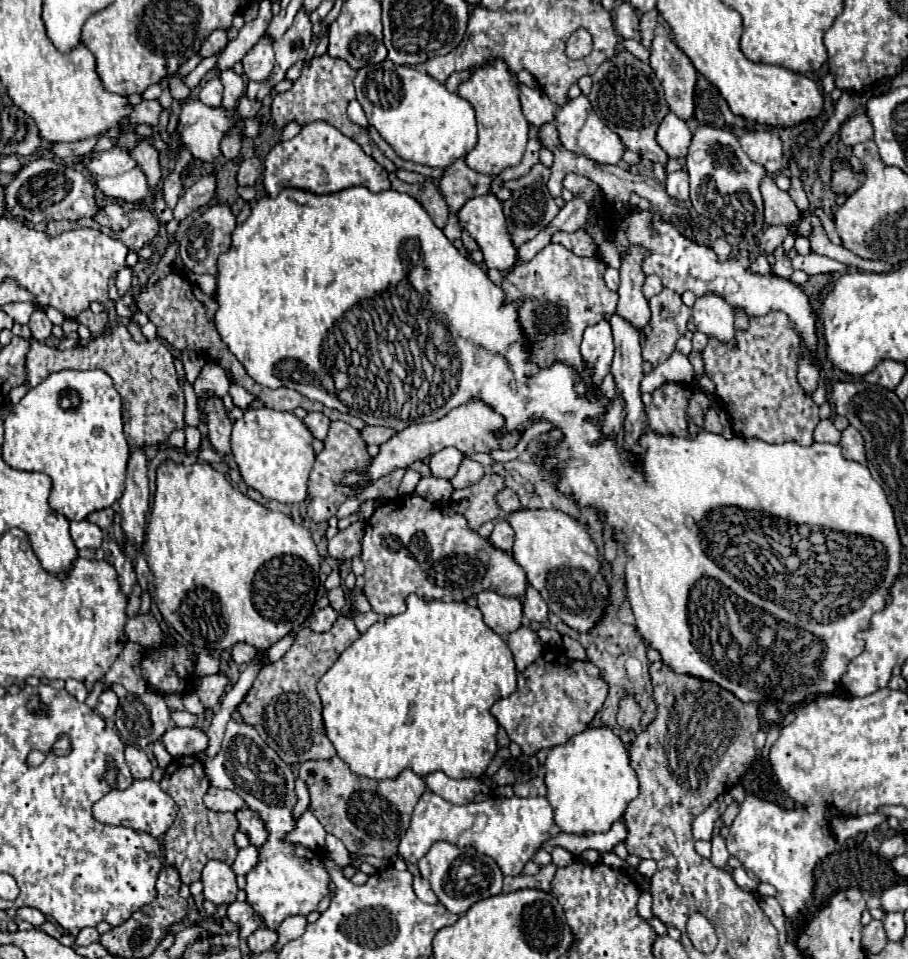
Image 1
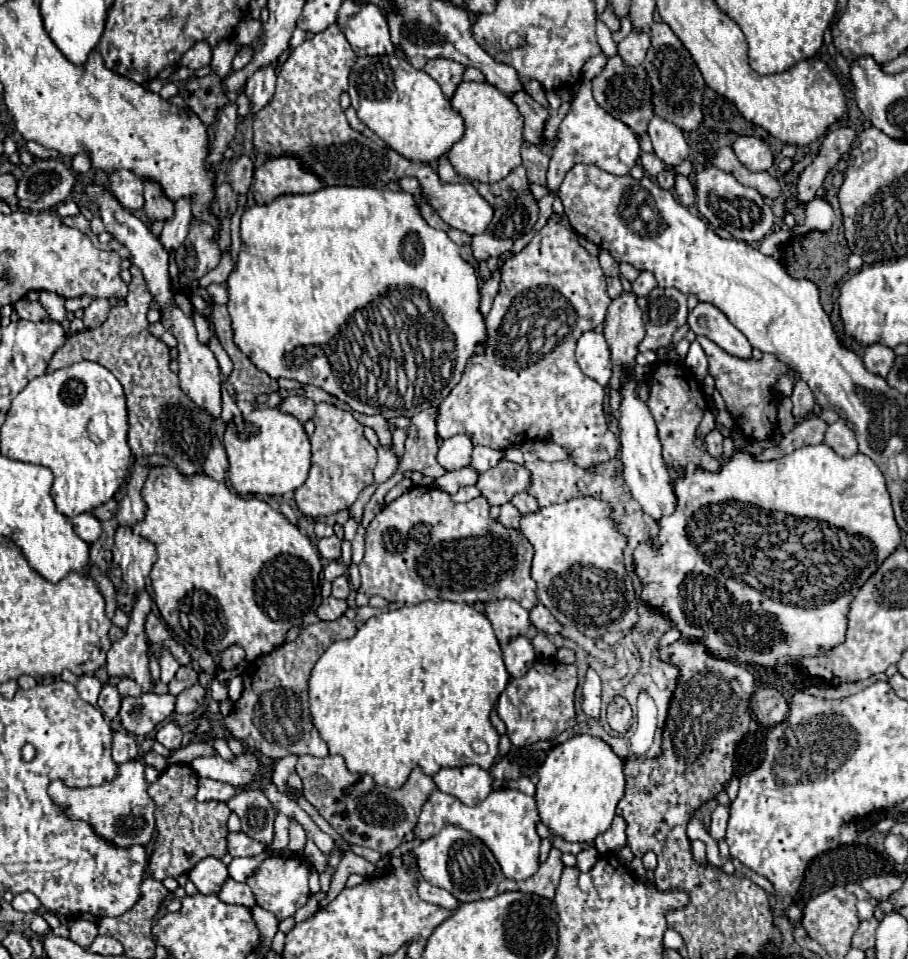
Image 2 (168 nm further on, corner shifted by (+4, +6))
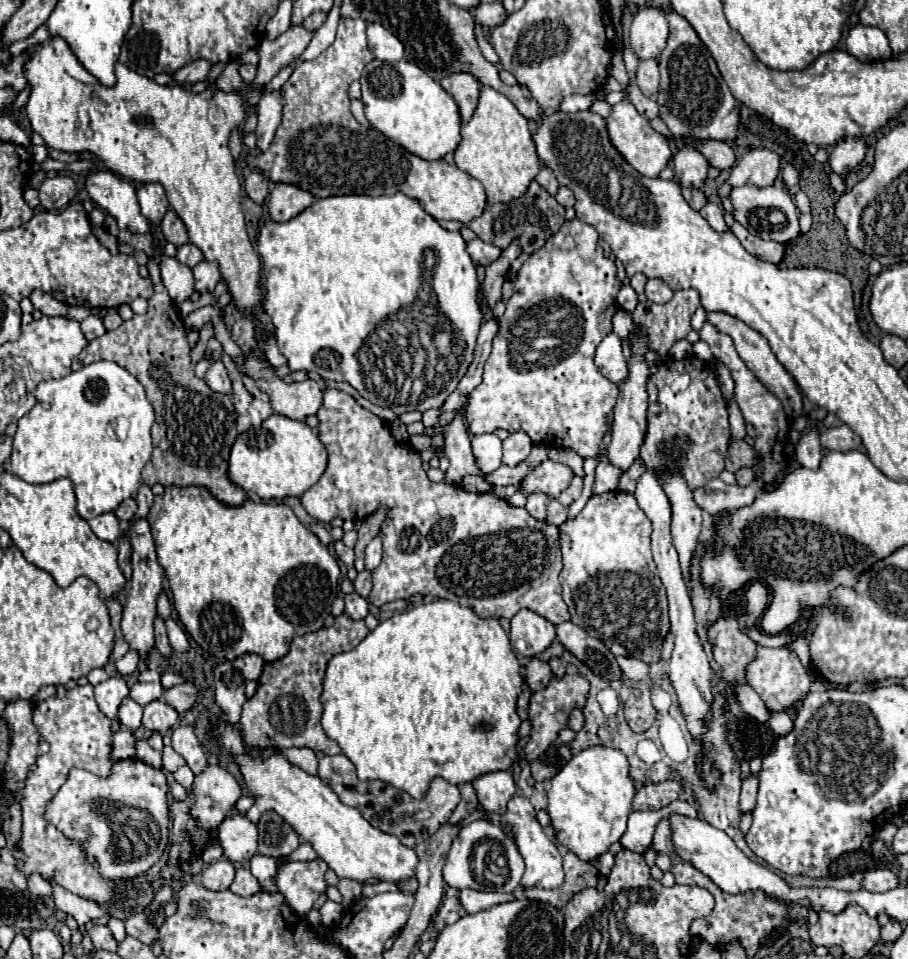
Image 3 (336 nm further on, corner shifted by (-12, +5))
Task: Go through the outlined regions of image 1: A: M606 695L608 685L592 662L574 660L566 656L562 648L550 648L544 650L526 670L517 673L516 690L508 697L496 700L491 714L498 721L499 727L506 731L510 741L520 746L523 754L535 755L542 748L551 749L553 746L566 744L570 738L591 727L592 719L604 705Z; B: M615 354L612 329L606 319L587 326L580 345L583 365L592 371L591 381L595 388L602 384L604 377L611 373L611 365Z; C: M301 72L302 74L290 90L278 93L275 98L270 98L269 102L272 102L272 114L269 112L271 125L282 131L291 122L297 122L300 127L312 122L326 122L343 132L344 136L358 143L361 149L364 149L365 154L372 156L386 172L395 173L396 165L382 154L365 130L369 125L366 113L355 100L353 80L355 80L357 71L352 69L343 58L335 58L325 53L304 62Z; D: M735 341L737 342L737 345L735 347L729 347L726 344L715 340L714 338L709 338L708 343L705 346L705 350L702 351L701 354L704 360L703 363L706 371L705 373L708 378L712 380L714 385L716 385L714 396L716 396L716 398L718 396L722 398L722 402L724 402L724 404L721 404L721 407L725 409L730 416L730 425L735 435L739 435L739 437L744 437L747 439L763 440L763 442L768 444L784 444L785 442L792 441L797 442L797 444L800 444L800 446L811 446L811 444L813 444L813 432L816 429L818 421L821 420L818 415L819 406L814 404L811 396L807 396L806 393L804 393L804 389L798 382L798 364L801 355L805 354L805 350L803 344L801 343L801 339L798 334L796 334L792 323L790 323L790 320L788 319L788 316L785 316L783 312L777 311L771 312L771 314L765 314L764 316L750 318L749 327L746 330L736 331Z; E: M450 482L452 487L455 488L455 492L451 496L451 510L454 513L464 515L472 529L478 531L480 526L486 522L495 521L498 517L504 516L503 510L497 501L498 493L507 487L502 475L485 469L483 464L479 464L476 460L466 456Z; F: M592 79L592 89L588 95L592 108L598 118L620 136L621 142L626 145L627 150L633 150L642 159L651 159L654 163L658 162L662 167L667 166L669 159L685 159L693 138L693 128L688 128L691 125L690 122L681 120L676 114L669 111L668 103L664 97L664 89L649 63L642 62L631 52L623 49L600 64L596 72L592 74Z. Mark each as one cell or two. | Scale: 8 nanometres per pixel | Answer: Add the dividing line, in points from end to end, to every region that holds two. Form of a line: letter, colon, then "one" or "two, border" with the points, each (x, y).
A: one
B: one
C: two, border (354, 99), (347, 105), (346, 115), (350, 120), (365, 128)
D: one
E: two, border (488, 470), (472, 485), (455, 489)
F: two, border (668, 110), (656, 130), (655, 141), (669, 158)

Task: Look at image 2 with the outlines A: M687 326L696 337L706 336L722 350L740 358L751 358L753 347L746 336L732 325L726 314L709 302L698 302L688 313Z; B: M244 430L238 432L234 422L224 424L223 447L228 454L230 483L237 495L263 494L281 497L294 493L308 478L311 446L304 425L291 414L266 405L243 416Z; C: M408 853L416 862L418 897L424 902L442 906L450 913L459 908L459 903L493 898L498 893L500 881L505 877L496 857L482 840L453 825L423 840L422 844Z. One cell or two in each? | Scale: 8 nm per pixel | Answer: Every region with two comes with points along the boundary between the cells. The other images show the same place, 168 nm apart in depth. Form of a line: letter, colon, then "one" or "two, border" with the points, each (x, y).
A: one
B: one
C: two, border (419, 878), (442, 887), (459, 902)

